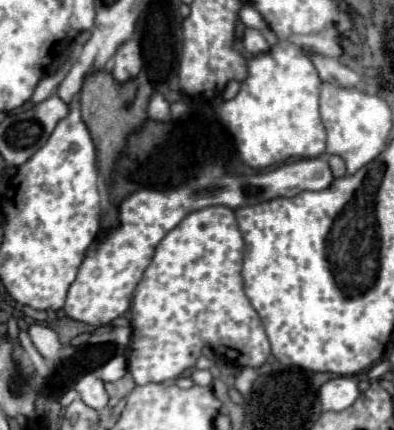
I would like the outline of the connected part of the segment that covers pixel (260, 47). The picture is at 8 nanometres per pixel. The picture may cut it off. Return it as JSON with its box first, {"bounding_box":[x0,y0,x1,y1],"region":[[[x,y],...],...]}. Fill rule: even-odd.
{"bounding_box":[244,29,272,55],"region":[[[246,29],[246,33],[244,33],[244,47],[252,55],[262,55],[272,49],[266,35],[262,35],[260,31],[252,31],[252,29]]]}

